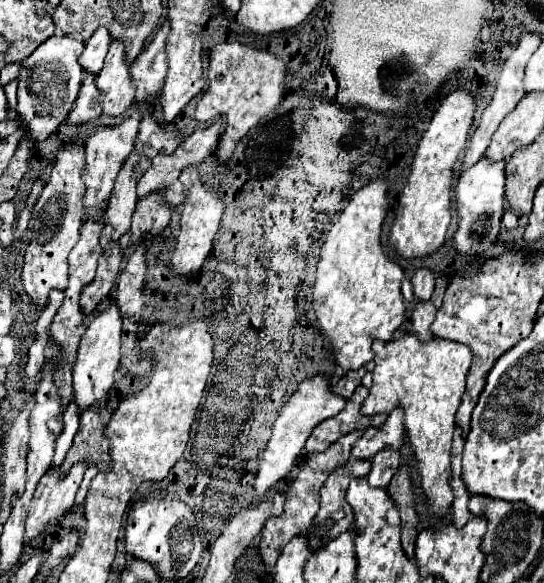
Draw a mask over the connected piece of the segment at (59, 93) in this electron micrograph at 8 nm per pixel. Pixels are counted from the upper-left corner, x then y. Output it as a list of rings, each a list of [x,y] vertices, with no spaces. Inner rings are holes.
[[[51,36],[47,38],[23,64],[25,70],[19,74],[19,90],[17,90],[17,112],[23,122],[23,128],[31,132],[35,142],[45,140],[57,126],[67,118],[73,108],[73,102],[79,94],[83,82],[83,68],[79,64],[79,56],[85,44],[71,36]]]

